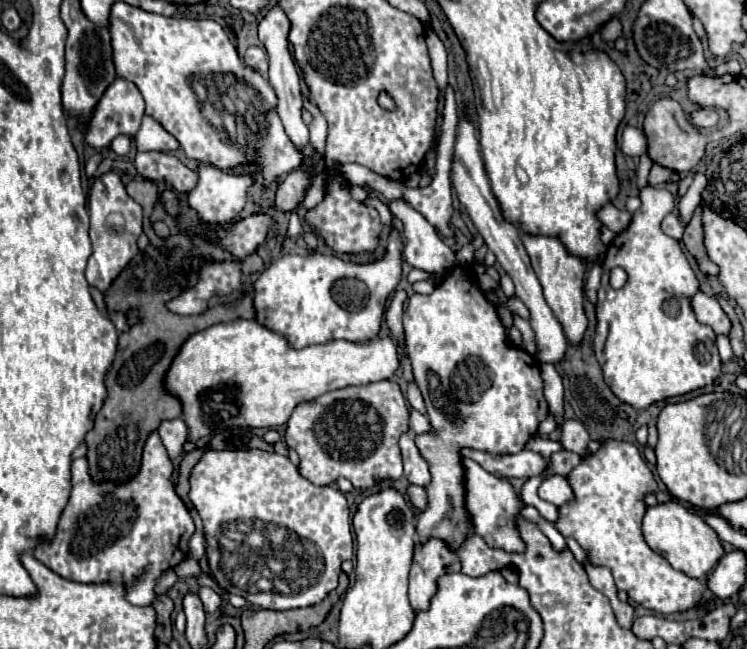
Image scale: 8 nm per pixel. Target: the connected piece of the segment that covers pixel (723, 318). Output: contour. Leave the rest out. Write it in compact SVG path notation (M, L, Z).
M696 292L690 298L690 306L692 306L698 322L710 326L716 334L728 334L730 332L730 320L714 296L708 296L704 292Z

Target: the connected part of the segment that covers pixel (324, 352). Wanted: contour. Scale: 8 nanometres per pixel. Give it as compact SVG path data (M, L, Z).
M234 320L214 324L198 334L192 334L182 350L174 356L170 364L170 374L166 374L166 390L182 398L182 420L188 426L188 440L184 452L196 448L196 440L214 434L216 430L230 426L248 426L248 428L276 428L288 422L296 404L314 400L324 392L372 384L378 380L390 378L398 368L396 346L390 338L374 338L368 344L354 344L348 340L332 340L328 344L308 346L294 350L288 346L286 338L260 326L256 320Z

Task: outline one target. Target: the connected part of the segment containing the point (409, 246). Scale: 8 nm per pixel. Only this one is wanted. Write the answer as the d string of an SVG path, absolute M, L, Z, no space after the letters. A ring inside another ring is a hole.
M402 198L388 202L392 214L404 224L404 258L412 268L442 274L456 264L456 252L448 248L436 234L434 226L416 210L410 210Z

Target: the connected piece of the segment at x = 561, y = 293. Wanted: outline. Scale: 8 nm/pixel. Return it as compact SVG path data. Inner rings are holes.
M520 232L522 244L532 260L532 268L544 288L544 298L548 306L552 308L556 320L562 324L566 338L572 344L578 344L582 340L582 334L586 330L586 314L582 308L584 300L584 274L586 274L586 264L582 258L570 254L566 246L562 246L560 238L546 238L546 236L532 236L526 232Z

